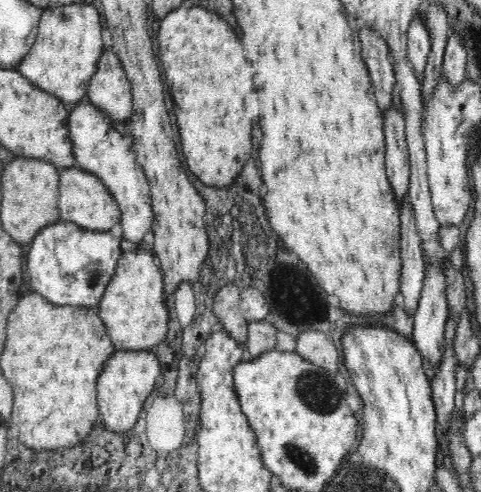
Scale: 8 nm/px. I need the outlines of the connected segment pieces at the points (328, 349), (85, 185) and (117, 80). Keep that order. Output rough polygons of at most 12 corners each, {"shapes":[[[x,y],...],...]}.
{"shapes":[[[324,332],[296,338],[302,358],[338,374],[338,350]],[[78,166],[59,171],[60,220],[109,231],[121,210]],[[106,49],[86,96],[112,124],[128,123],[132,87]]]}

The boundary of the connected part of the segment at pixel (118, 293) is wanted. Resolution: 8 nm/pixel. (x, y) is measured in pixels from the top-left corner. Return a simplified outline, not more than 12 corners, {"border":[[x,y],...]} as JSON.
{"border":[[124,246],[96,309],[116,351],[166,340],[163,271]]}

